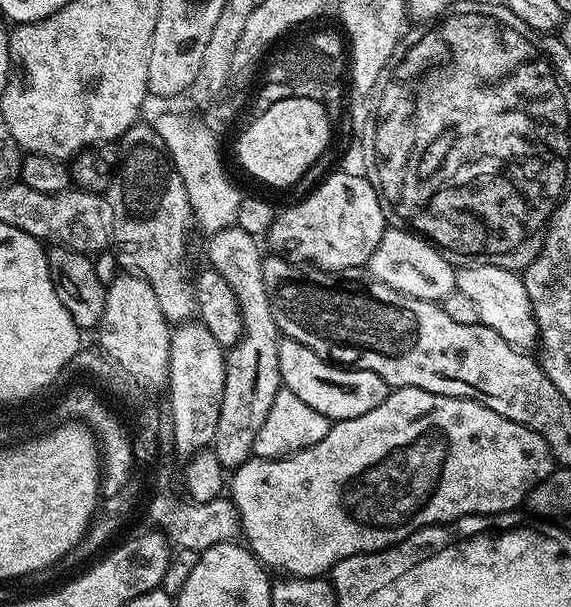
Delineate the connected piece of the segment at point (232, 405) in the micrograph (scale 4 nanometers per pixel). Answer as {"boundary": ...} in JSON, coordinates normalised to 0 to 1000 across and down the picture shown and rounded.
{"boundary":[[[415,372],[391,376],[371,386],[363,395],[363,427],[368,445],[387,450],[394,463],[401,463],[401,476],[408,476],[408,489],[419,498],[419,514],[426,524],[426,554],[396,580],[398,606],[394,608],[394,641],[387,654],[387,674],[380,687],[380,707],[373,725],[373,741],[380,746],[380,759],[387,759],[392,773],[420,769],[429,758],[441,755],[443,727],[450,727],[450,707],[457,707],[471,667],[478,667],[478,654],[485,654],[492,626],[489,623],[489,596],[485,575],[492,547],[485,529],[478,529],[478,509],[471,502],[471,483],[461,461],[462,415],[454,415],[455,395],[445,387],[429,384],[429,377]]]}

